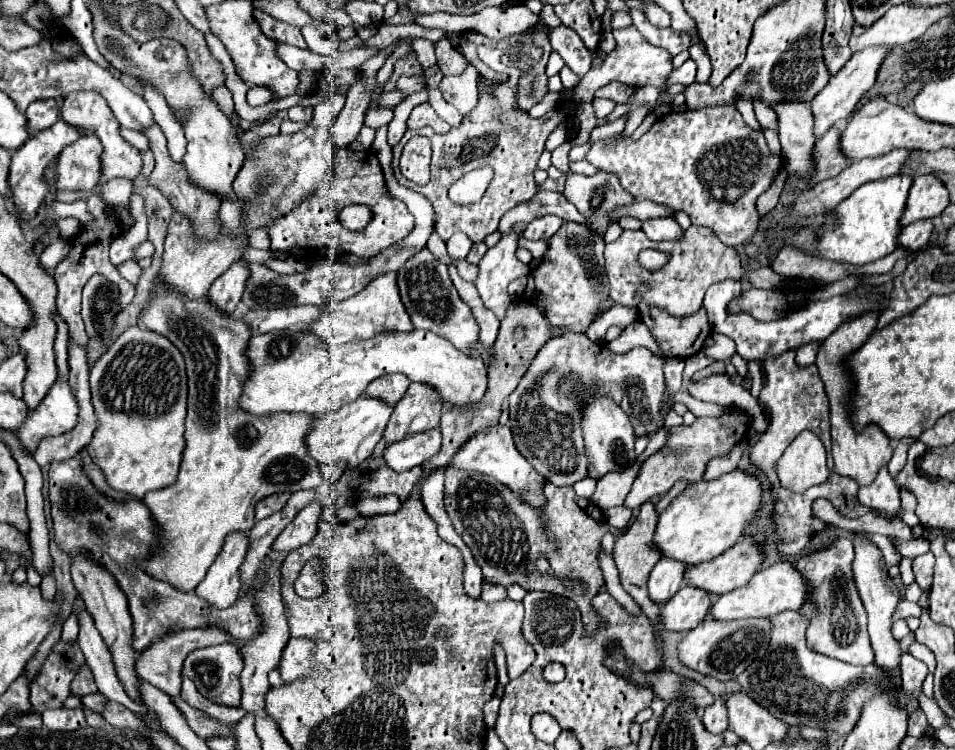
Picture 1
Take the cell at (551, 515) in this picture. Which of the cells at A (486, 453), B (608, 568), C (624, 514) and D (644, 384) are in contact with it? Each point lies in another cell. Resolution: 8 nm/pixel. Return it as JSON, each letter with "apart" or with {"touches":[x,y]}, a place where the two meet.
{"A":{"touches":[500,483]},"B":{"touches":[598,565]},"C":{"touches":[609,524]},"D":{"touches":[559,486]}}

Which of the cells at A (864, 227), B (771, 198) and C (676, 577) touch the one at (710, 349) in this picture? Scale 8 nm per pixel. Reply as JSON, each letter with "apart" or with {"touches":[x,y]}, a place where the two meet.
{"A":"apart","B":"apart","C":"apart"}

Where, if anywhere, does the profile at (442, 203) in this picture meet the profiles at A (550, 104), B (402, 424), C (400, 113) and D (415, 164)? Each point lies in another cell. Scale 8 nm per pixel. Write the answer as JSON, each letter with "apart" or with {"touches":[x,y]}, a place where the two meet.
{"A":{"touches":[545,113]},"B":"apart","C":{"touches":[400,138]},"D":{"touches":[430,161]}}

